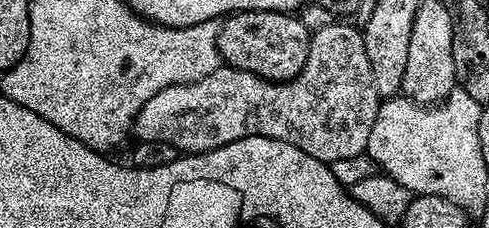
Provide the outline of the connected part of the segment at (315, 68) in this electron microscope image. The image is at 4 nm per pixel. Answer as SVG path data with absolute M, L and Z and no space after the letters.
M335 21L312 32L307 65L303 65L301 72L289 82L270 83L257 75L222 65L215 73L199 81L175 85L155 93L155 97L151 97L151 101L139 109L132 134L137 135L140 141L163 141L181 153L219 149L223 145L231 145L231 141L258 135L287 141L295 145L295 149L303 149L303 153L311 153L311 157L331 164L366 154L367 137L371 137L371 125L375 125L382 102L375 89L375 77L371 77L371 61L367 61L364 34L352 22Z

